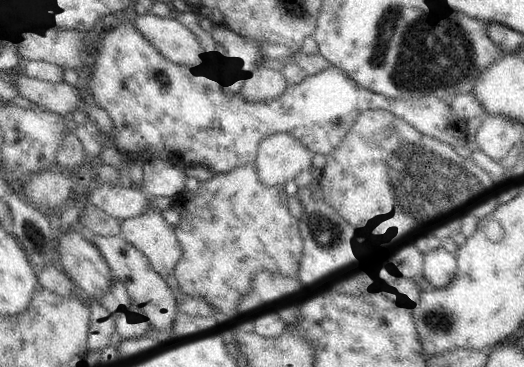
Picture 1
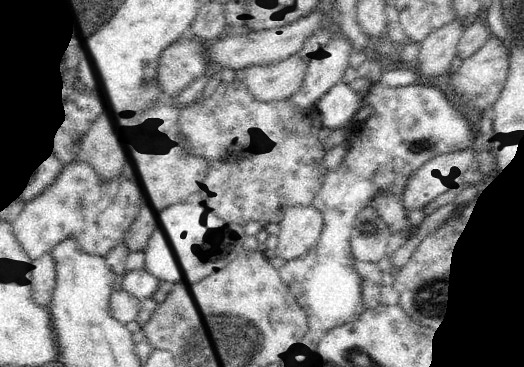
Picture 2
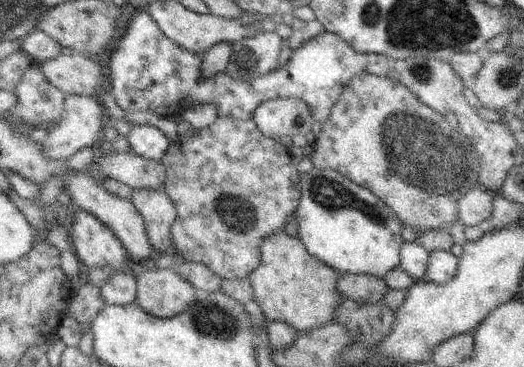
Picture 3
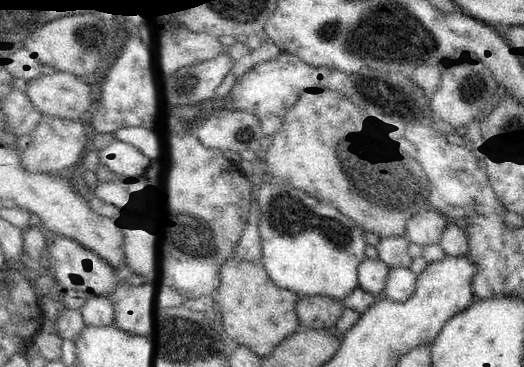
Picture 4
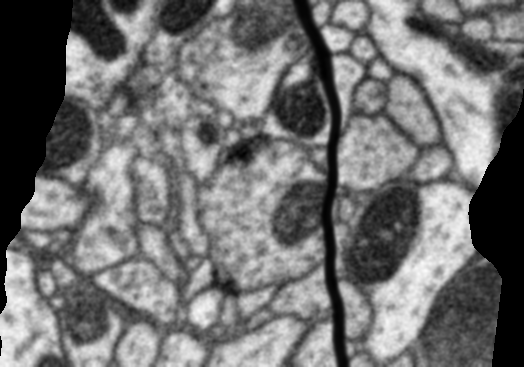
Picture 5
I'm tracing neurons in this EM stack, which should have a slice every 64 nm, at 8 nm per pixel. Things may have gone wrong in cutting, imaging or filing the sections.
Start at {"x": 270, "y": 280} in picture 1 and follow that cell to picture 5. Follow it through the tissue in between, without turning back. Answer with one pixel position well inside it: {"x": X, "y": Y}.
{"x": 374, "y": 150}

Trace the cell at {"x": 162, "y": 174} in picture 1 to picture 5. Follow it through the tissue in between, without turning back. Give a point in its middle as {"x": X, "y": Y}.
{"x": 204, "y": 308}

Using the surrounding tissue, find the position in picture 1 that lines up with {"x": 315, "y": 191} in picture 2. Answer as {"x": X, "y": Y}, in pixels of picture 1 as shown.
{"x": 244, "y": 161}

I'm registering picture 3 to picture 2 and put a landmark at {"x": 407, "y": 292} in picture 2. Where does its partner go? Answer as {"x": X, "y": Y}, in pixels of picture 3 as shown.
{"x": 294, "y": 1}

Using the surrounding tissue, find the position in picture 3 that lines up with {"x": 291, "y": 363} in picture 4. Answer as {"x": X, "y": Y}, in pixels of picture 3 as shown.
{"x": 336, "y": 345}

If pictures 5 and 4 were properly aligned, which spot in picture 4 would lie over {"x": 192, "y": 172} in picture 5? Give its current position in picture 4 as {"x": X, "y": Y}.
{"x": 208, "y": 120}

